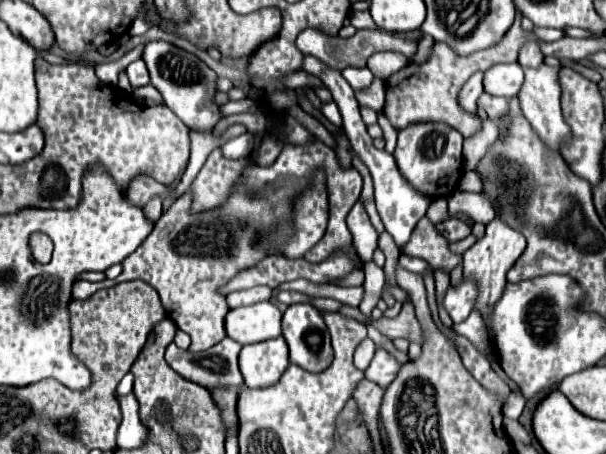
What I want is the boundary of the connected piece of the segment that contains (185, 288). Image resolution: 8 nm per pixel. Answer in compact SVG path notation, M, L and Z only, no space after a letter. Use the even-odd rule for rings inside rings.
M313 140L305 146L299 144L285 144L279 158L271 166L251 164L241 180L237 182L235 194L229 202L221 208L191 214L191 192L185 192L181 198L173 202L173 206L155 222L151 234L139 244L139 248L123 260L123 272L115 280L103 282L87 282L77 280L73 288L73 298L85 300L101 288L111 288L119 282L127 280L143 280L151 284L161 298L161 304L167 316L177 324L179 330L191 336L191 352L207 350L225 338L225 314L229 312L225 296L219 294L219 286L229 282L239 270L255 266L261 258L269 256L263 248L251 246L251 236L261 230L275 228L273 240L281 242L283 238L291 236L289 226L289 212L291 212L291 198L301 192L305 182L313 170L323 168L327 174L327 192L329 192L329 226L325 236L305 254L307 262L323 262L335 252L357 256L353 246L353 236L345 224L345 216L351 206L359 200L363 178L355 168L341 170L337 162L333 162L333 150L325 146L321 140ZM251 192L261 196L251 198Z

